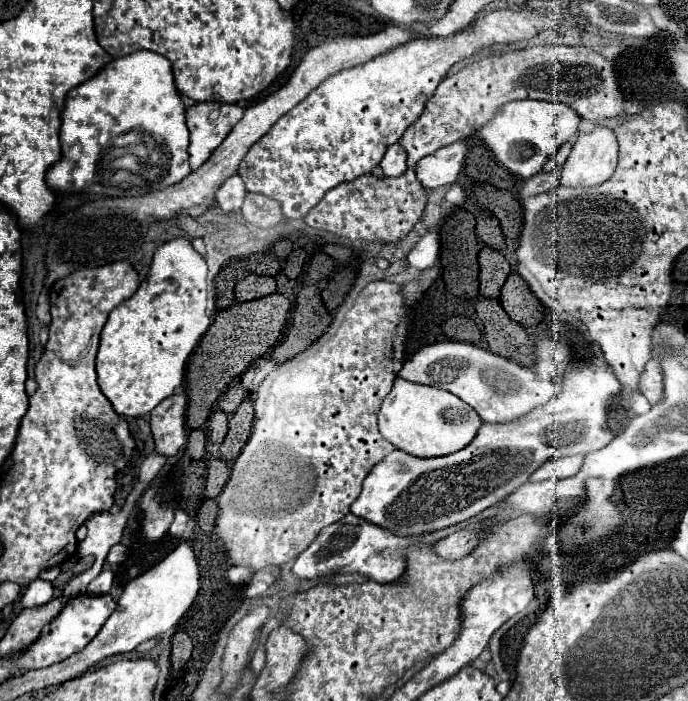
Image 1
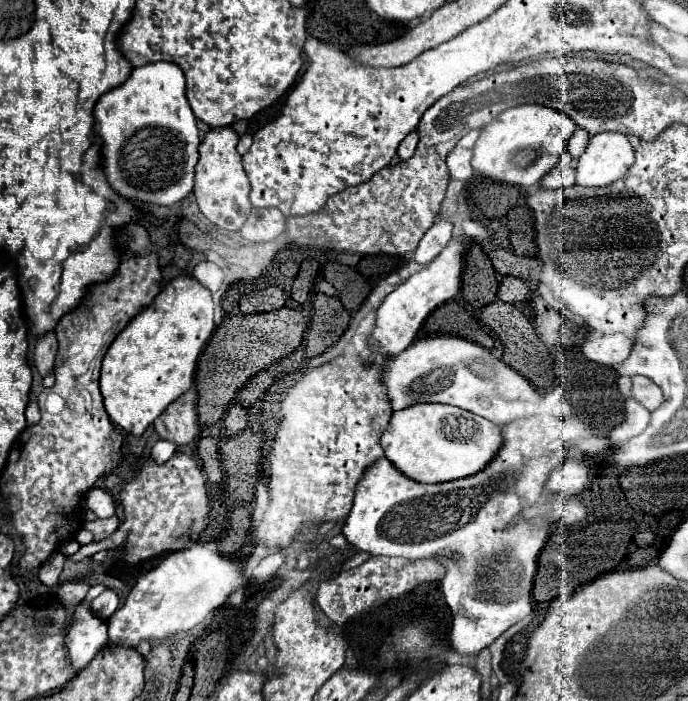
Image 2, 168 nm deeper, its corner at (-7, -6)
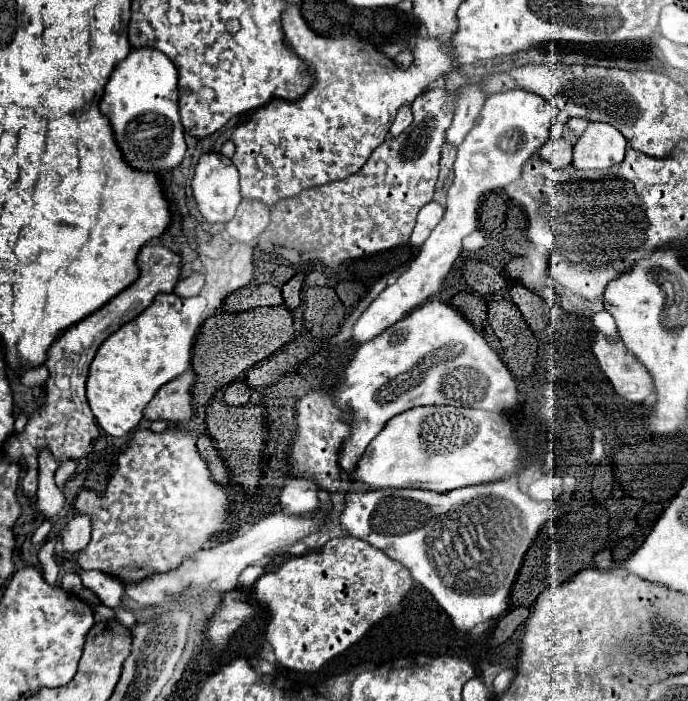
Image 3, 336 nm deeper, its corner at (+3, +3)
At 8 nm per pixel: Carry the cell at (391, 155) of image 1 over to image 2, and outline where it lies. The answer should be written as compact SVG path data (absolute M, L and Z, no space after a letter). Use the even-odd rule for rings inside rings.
M410 131L410 133L404 137L404 141L400 143L400 147L398 147L398 157L400 157L400 161L410 159L410 157L414 155L416 145L418 145L418 131Z

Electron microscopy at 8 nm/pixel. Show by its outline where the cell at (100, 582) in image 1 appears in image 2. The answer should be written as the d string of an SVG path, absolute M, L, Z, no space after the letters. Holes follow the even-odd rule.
M106 589L102 595L92 599L92 611L98 617L106 617L106 619L118 609L118 605L120 605L120 599L112 589Z

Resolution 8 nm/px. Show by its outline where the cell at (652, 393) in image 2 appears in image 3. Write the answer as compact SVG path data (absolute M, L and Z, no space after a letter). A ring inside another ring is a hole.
M596 336L592 352L596 354L604 374L610 378L614 390L622 398L630 402L642 402L652 394L652 376L648 374L648 370L644 370L644 366L638 366L636 358L632 358L632 354L624 350L622 342L610 344L604 338Z

